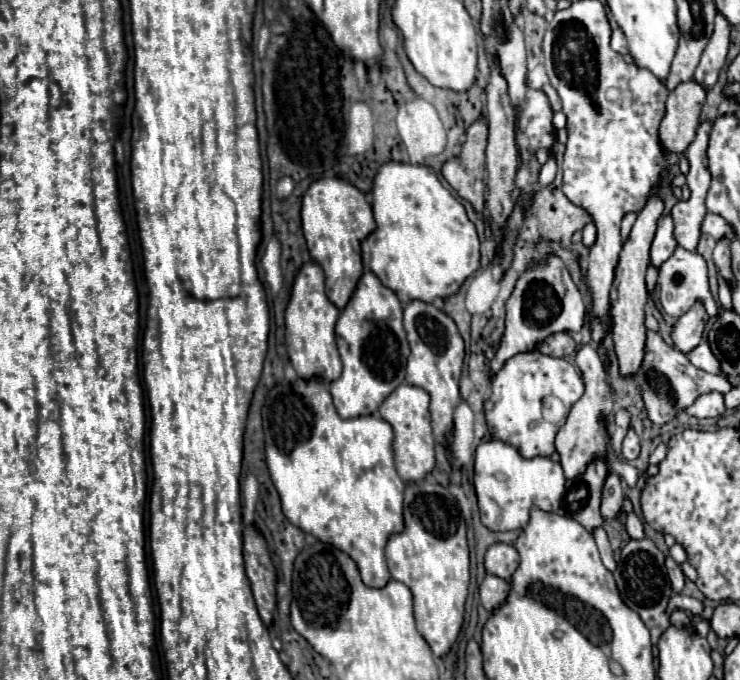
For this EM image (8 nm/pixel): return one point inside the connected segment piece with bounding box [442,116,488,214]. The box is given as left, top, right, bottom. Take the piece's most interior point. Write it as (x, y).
(465, 174)

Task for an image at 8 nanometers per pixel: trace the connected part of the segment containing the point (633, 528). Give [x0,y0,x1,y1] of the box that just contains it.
[626,512,644,540]

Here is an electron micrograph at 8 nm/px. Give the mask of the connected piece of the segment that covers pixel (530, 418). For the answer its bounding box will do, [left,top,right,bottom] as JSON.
[484,350,584,458]

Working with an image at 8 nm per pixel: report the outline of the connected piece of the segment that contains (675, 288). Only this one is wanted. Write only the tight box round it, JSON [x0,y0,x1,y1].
[658,248,718,316]

